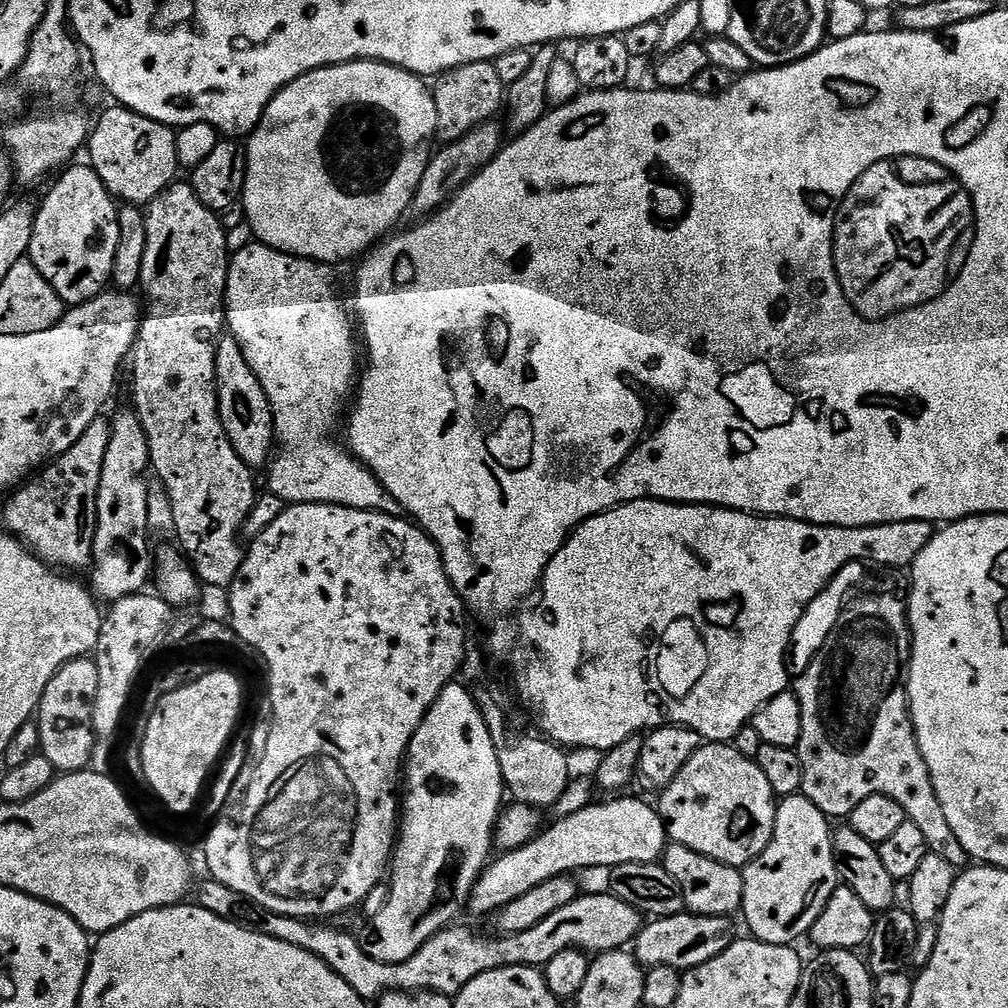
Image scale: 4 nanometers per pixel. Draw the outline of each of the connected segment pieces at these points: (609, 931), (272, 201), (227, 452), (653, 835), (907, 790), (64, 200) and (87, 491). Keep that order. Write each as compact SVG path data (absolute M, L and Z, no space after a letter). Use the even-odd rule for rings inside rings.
M211 878L197 883L194 888L194 900L201 908L210 910L210 914L218 914L226 922L234 922L234 926L242 926L242 930L250 930L254 934L266 934L266 938L278 938L278 942L290 942L290 946L298 946L310 954L314 954L354 994L366 1001L375 1002L387 992L437 992L443 996L456 997L465 986L474 982L482 974L499 968L509 968L525 964L527 968L540 968L563 952L577 951L585 954L602 952L618 952L627 949L635 941L636 935L644 927L646 920L634 906L622 902L622 898L606 893L577 895L562 910L554 910L550 918L542 918L538 926L530 926L530 930L483 936L480 932L471 932L468 928L449 926L443 928L430 942L422 946L406 962L387 964L370 958L364 952L364 945L355 940L348 932L339 932L336 928L311 928L307 919L298 916L280 916L276 912L266 910L266 906L258 906L250 898L238 894L238 890L230 890L230 886L222 886L222 882Z
M351 60L348 64L335 64L329 68L319 68L302 74L294 82L287 84L281 92L277 92L275 98L265 106L258 126L246 140L248 165L242 209L244 208L244 216L248 219L253 234L256 235L253 237L274 250L315 260L321 266L340 264L343 260L355 261L375 248L397 227L395 224L399 222L400 215L411 209L412 199L418 190L418 182L422 182L422 174L426 174L426 166L434 151L438 110L435 95L430 91L429 85L427 88L424 84L427 83L421 77L415 76L413 72L396 68L392 64L381 64L378 60Z
M173 182L168 185L158 198L154 198L146 206L146 258L142 258L142 274L139 287L144 288L143 299L146 301L146 315L140 321L140 333L136 335L136 347L130 353L130 365L132 364L132 396L136 399L134 410L142 422L142 430L146 430L146 442L150 446L150 468L155 479L164 487L170 498L170 506L174 510L174 536L177 536L179 547L182 549L187 561L192 565L197 580L201 585L222 586L228 588L236 580L238 570L244 561L245 545L240 539L244 530L244 523L250 514L250 510L258 499L256 492L256 480L253 469L249 468L242 458L230 446L230 438L226 438L226 430L222 430L220 411L218 410L218 394L216 390L216 345L219 344L222 333L226 328L226 313L224 311L224 286L228 283L228 261L230 259L230 247L228 248L228 236L220 225L221 217L211 212L194 194L191 183Z
M621 795L621 800L608 798L605 804L588 804L585 808L562 817L557 824L552 824L549 828L547 825L526 846L497 855L485 868L479 882L474 886L472 897L468 900L470 912L476 916L488 916L491 912L492 915L499 913L500 909L514 902L514 898L522 898L522 894L530 894L530 890L542 886L542 882L555 876L576 874L590 866L613 869L623 864L657 863L663 857L665 847L669 843L668 831L664 829L664 820L653 805L651 808L646 801L635 800L634 797L626 795Z
M864 596L857 604L852 602L845 607L833 628L833 632L826 638L825 645L814 655L806 674L795 677L794 680L794 691L802 706L802 734L798 746L795 748L802 762L802 794L810 802L814 802L814 806L818 806L818 810L822 810L829 818L835 818L835 816L851 817L854 806L858 806L858 802L863 802L865 798L871 796L894 798L894 802L898 802L898 806L902 806L905 817L912 820L914 826L918 826L918 830L922 830L929 852L946 858L946 862L950 862L950 866L960 870L969 863L970 857L968 851L962 846L962 842L958 842L954 830L950 830L950 822L946 822L946 814L942 811L942 802L938 802L938 794L934 794L934 782L930 778L928 767L920 753L920 747L916 741L916 731L912 725L912 716L908 712L908 689L902 666L907 665L908 657L911 655L912 631L908 628L908 610L901 597L899 600L896 596Z
M73 163L55 177L56 185L48 192L44 205L39 205L34 222L34 234L28 247L28 256L33 266L54 286L65 305L75 306L90 302L109 287L114 270L114 254L118 250L117 201L98 174L87 163Z
M97 418L82 430L82 438L62 455L51 461L39 474L33 475L19 490L11 493L12 501L4 508L3 527L29 552L53 570L87 569L92 563L94 534L96 533L96 499L98 482L102 482L102 462L106 462L106 446L110 446L112 425L107 419Z

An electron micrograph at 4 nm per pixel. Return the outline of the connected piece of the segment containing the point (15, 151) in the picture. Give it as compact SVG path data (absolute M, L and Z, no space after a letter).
M68 108L61 116L27 116L13 120L5 127L8 129L4 132L3 151L12 161L15 183L19 187L21 184L24 188L32 188L39 180L59 173L77 159L76 151L79 148L81 151L88 143L90 120L88 124L88 116L80 108Z

